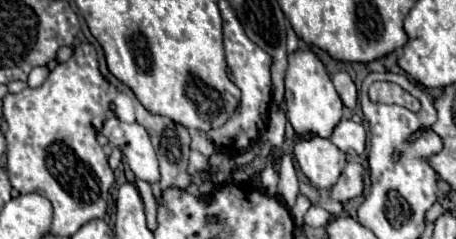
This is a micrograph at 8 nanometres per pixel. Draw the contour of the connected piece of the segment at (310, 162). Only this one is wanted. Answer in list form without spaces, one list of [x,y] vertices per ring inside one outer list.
[[[297,137],[293,155],[301,165],[301,171],[319,189],[331,189],[347,163],[345,153],[337,149],[329,139],[321,137],[311,141]]]

